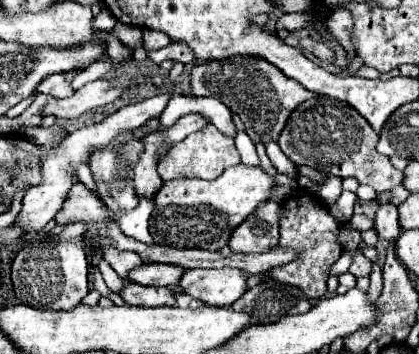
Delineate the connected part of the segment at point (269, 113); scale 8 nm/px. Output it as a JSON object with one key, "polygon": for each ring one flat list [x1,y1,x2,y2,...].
{"polygon":[[233,55,227,59,213,59,199,63,191,69,191,95,193,97,215,97,225,103,233,113,241,117,247,127,247,135,253,143,275,141,289,117,289,113,303,101,317,97,297,81,285,77,275,65,257,55]]}

